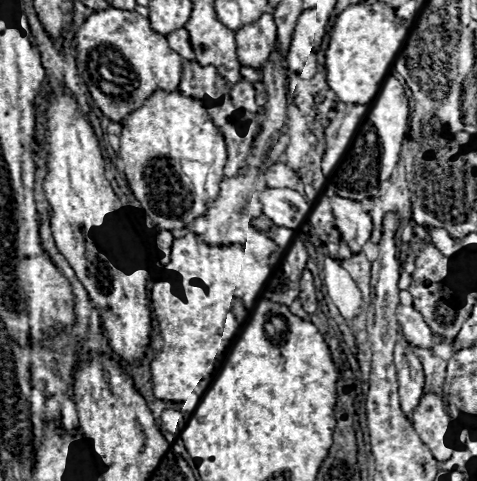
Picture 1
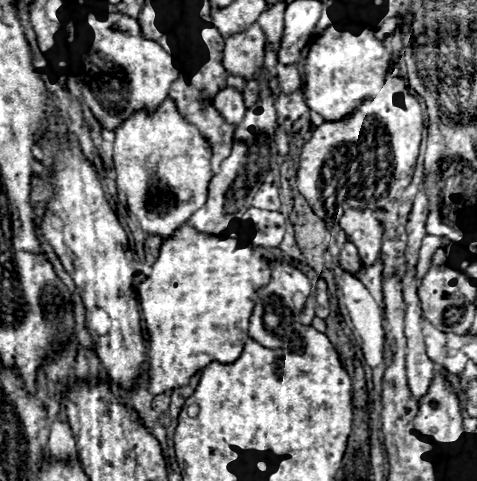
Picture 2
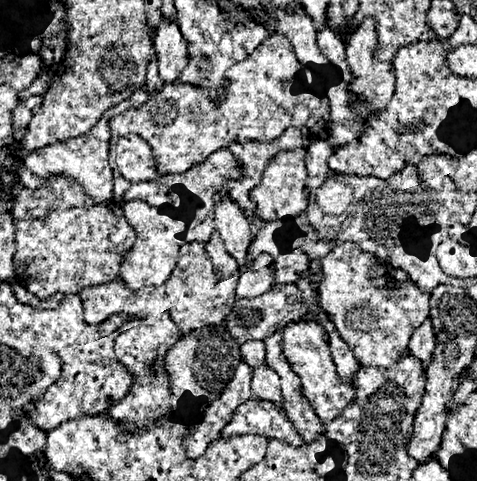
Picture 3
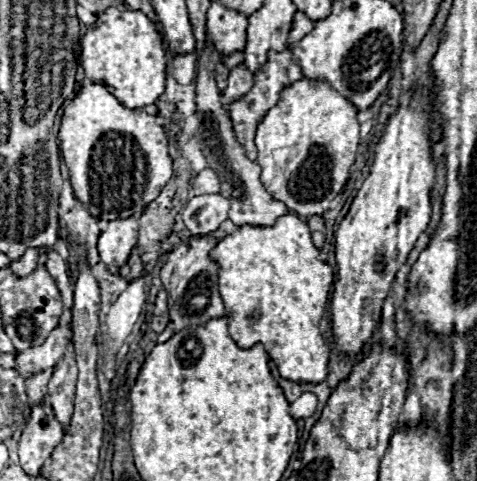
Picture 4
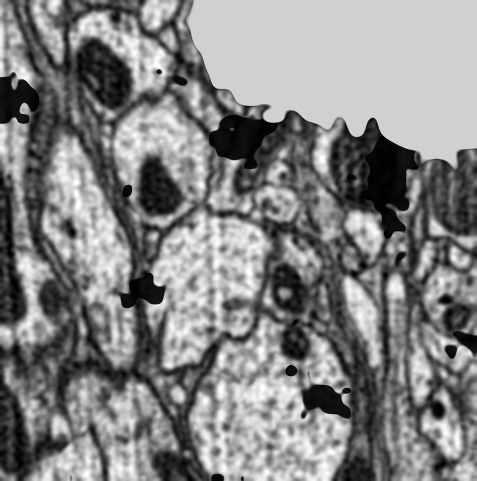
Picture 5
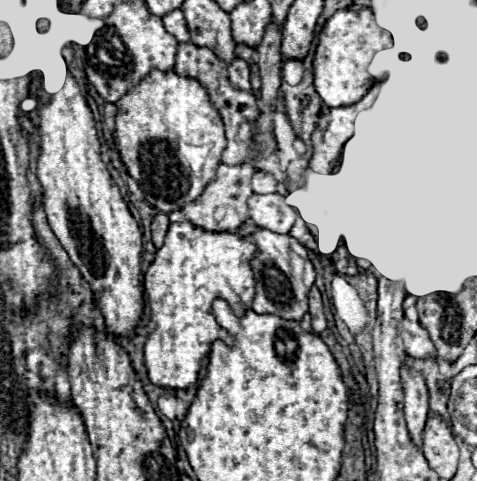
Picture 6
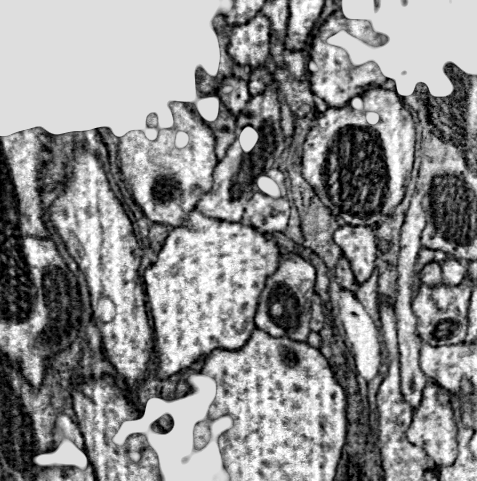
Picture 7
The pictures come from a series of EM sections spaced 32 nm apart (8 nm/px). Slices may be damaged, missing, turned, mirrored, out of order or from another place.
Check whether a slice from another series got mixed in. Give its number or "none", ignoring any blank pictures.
3

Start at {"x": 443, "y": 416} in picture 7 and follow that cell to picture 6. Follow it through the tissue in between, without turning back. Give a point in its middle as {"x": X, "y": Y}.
{"x": 439, "y": 446}

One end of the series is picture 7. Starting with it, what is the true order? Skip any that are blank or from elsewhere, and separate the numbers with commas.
7, 2, 5, 4, 1, 6

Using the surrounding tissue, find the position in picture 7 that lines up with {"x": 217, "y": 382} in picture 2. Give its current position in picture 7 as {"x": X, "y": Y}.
{"x": 223, "y": 369}

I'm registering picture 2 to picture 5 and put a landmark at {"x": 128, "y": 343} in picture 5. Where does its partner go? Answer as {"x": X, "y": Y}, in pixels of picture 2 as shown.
{"x": 129, "y": 346}

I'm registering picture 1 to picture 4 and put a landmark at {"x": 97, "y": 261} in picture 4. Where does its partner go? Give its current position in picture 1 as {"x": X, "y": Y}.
{"x": 372, "y": 243}

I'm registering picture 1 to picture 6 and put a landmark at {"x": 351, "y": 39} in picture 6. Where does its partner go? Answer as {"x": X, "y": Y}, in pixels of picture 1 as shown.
{"x": 365, "y": 34}

